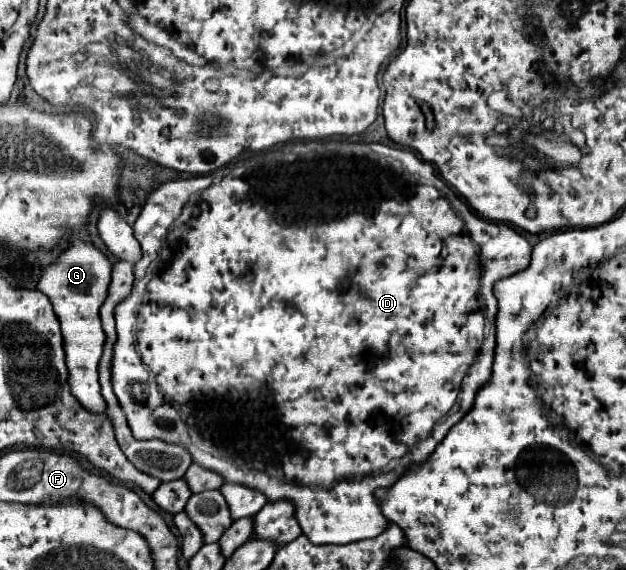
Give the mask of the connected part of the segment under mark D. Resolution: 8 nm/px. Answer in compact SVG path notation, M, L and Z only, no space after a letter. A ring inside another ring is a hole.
M307 141L307 143L291 143L291 145L287 143L287 145L279 147L277 151L251 153L251 157L245 157L241 163L243 163L243 165L239 165L239 161L237 161L233 167L231 167L231 165L225 165L223 169L219 169L219 171L215 171L215 173L201 175L204 177L191 177L189 179L167 181L167 183L159 185L155 191L149 193L149 197L147 197L147 201L145 201L145 205L143 205L143 209L141 209L141 213L139 213L139 217L137 217L137 221L135 221L135 225L133 225L135 239L139 241L141 253L143 253L141 259L139 259L139 263L135 263L135 267L133 267L133 271L135 271L135 283L139 283L139 281L145 277L147 267L151 267L151 271L154 273L153 277L151 277L151 281L147 283L145 297L143 297L143 305L139 305L139 309L135 307L135 303L133 303L129 297L123 299L123 301L115 307L117 341L115 341L115 347L113 347L113 363L111 363L113 393L115 393L117 399L119 399L119 405L121 405L123 413L125 413L125 417L127 417L129 429L131 429L131 433L133 433L135 439L161 439L161 441L171 443L171 445L181 445L181 447L185 447L185 449L191 453L193 463L197 463L197 465L201 465L201 467L205 467L205 469L209 469L209 471L219 473L227 483L239 483L239 485L245 485L245 487L249 487L249 489L261 491L261 493L267 497L267 501L279 501L279 499L291 501L291 503L295 505L295 519L297 519L297 523L301 525L303 535L305 535L311 543L315 543L315 545L345 545L345 543L369 539L369 537L377 537L377 535L381 535L381 533L389 527L389 519L383 515L383 511L381 511L381 507L379 507L379 501L375 499L375 491L377 491L377 489L387 489L387 487L391 487L391 483L395 483L411 465L425 463L425 459L433 453L433 449L437 447L437 443L441 443L441 439L443 439L445 433L451 429L451 425L455 425L457 421L461 421L461 419L465 417L465 413L473 407L475 393L489 381L489 377L491 377L491 365L493 365L493 349L495 349L495 315L497 315L497 299L493 297L493 285L495 285L499 279L509 277L509 275L513 275L513 273L517 273L517 271L523 271L523 269L529 265L529 261L531 261L531 243L529 243L525 237L521 237L513 227L509 227L509 225L505 225L505 223L493 223L493 221L487 221L487 219L477 217L457 195L453 195L453 191L447 189L445 181L439 179L439 177L435 175L435 169L431 171L431 165L429 165L429 163L417 159L413 153L409 153L409 151L405 151L405 149L393 149L393 147L387 147L387 145L381 145L381 143ZM143 363L155 373L155 379L157 379L159 385L155 383L151 371L149 371ZM159 387L161 387L161 391L163 391L169 399L173 399L173 401L177 401L177 399L179 399L179 401L181 401L181 399L187 399L187 403L177 403L175 409L179 409L181 413L185 413L185 419L187 419L187 423L189 423L191 427L185 427L185 423L179 419L179 415L177 415L177 411L171 407L171 403L167 403L167 399L165 399L165 395L159 391ZM189 435L191 435L191 439L193 439L195 443L199 443L199 447L205 447L205 449L211 451L213 455L221 455L221 457L225 457L225 459L219 459L219 457L213 457L211 453L201 451L197 445L191 443ZM239 467L247 467L249 473L243 473ZM373 471L379 471L379 475L371 475L371 479L349 479L349 477L365 477L365 475L369 475L369 473L373 473Z

